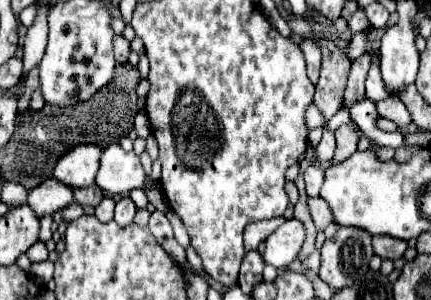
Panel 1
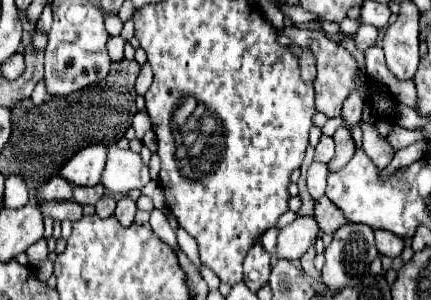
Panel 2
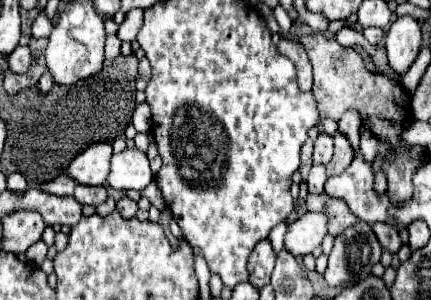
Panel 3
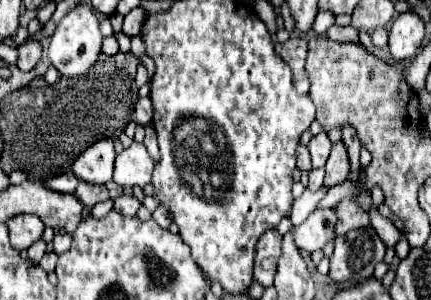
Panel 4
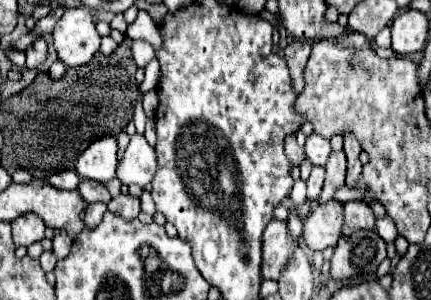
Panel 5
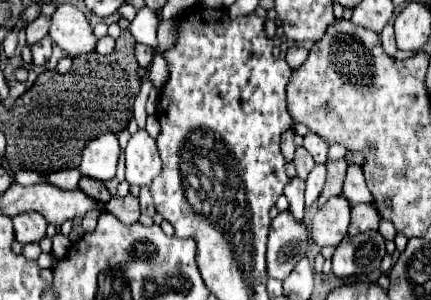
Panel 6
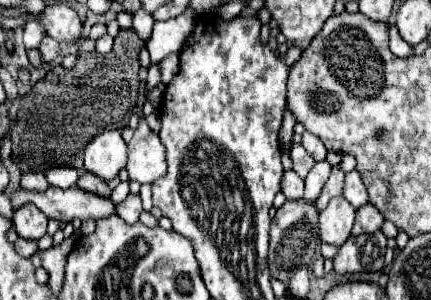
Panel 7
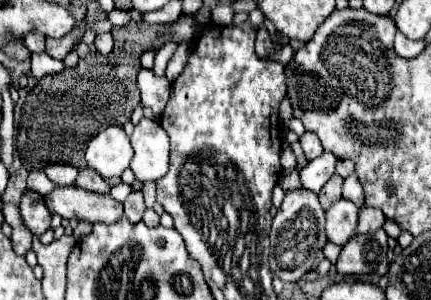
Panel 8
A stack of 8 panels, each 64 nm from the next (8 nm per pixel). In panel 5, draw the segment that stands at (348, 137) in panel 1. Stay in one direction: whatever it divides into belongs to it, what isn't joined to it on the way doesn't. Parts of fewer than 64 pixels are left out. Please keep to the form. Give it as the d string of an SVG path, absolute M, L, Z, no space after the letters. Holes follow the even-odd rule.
M342 150L332 152L324 168L326 168L326 180L324 180L322 194L318 198L320 204L328 202L332 198L332 194L344 184L344 178L346 178L346 154Z

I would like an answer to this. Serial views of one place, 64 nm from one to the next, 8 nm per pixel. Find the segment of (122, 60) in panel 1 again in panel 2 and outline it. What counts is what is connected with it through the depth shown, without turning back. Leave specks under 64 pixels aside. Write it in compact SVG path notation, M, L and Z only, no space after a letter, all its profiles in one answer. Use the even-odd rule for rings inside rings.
M114 36L108 40L108 52L110 52L110 58L114 62L124 58L124 44L126 44L126 40L122 36Z

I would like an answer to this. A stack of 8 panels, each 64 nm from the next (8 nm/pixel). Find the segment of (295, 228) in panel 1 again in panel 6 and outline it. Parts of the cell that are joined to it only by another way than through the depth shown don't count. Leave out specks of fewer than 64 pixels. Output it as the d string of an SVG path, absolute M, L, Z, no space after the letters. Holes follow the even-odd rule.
M344 196L330 198L312 218L310 238L314 244L322 246L338 246L346 236L350 224L350 204Z

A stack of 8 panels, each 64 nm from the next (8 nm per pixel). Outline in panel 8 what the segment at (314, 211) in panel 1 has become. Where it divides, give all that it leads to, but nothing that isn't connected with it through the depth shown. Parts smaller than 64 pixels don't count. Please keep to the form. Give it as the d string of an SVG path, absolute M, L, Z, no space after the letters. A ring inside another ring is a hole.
M360 208L360 216L358 216L358 226L356 226L356 234L368 234L368 232L376 232L384 226L384 216L378 208Z

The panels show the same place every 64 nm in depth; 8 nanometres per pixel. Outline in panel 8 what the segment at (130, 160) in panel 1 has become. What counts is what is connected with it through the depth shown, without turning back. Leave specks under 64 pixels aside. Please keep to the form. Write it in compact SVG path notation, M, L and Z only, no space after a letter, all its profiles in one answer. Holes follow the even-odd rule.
M142 118L130 136L134 158L132 172L140 182L156 182L168 172L168 134L158 122Z

